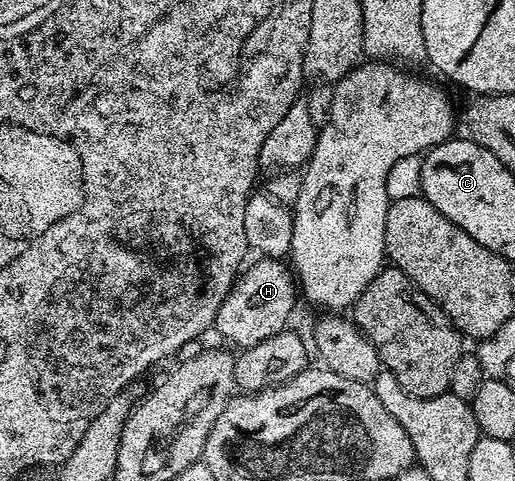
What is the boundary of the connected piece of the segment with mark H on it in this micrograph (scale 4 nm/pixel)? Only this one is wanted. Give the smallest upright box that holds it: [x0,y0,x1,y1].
[213,257,297,349]

